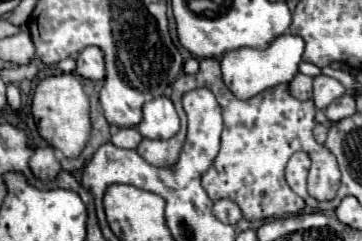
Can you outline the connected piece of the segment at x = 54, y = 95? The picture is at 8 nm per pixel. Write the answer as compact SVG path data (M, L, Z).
M57 74L41 80L35 88L31 114L35 118L41 138L53 148L59 148L65 156L75 158L81 154L89 140L91 122L89 122L89 98L83 92L83 86L75 74Z

